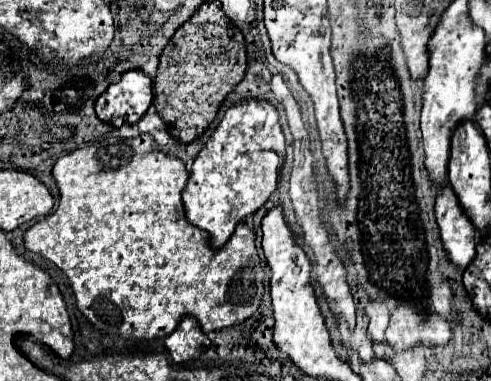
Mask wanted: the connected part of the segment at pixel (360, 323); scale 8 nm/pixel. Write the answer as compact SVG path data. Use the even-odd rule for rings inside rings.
M357 309L357 325L353 331L347 329L347 323L341 321L339 323L339 329L343 333L343 341L345 341L345 347L349 351L359 351L361 359L365 363L369 363L373 359L373 349L371 349L371 337L367 333L367 325L369 325L369 317L365 315L363 309Z

